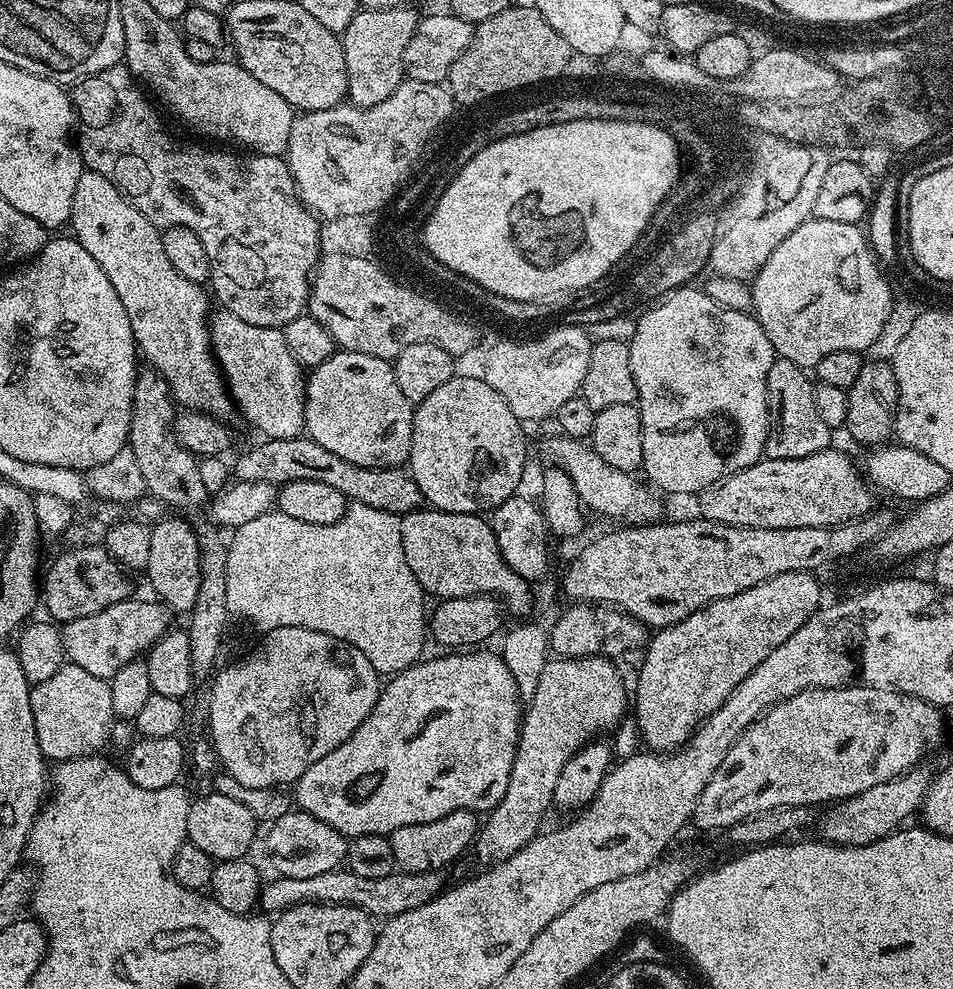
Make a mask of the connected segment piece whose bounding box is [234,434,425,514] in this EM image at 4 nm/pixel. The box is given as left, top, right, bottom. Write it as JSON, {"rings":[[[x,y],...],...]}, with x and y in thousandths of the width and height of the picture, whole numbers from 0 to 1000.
{"rings":[[[316,439],[304,443],[280,443],[272,446],[261,457],[256,457],[246,465],[246,481],[248,485],[258,487],[283,487],[288,490],[300,487],[339,487],[350,491],[350,495],[359,495],[359,499],[370,510],[392,512],[392,516],[405,516],[423,520],[435,518],[446,509],[446,504],[439,495],[434,483],[420,473],[385,473],[371,471],[371,467],[363,467],[363,463],[355,463],[355,459],[334,451],[334,447]]]}

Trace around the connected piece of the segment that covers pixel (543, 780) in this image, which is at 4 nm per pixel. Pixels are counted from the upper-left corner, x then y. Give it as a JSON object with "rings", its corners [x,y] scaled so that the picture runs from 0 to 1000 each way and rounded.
{"rings":[[[594,663],[574,668],[563,697],[548,720],[546,748],[541,751],[531,803],[511,822],[512,830],[502,837],[497,862],[505,875],[533,870],[565,844],[571,824],[580,816],[581,795],[590,775],[614,752],[633,745],[633,740],[641,741],[656,727],[655,715],[660,715],[661,700],[655,697],[655,688],[642,671],[645,670],[637,663]]]}

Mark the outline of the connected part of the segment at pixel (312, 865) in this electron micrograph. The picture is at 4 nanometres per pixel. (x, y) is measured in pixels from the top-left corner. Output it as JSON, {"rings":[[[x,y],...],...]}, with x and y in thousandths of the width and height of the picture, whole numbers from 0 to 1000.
{"rings":[[[305,819],[285,831],[280,839],[281,866],[295,886],[329,888],[329,884],[348,882],[362,873],[365,863],[363,846],[323,821]]]}

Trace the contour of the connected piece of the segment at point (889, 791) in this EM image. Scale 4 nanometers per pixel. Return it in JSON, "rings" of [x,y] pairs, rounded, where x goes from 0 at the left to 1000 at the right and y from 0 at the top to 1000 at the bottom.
{"rings":[[[962,775],[945,785],[934,787],[934,791],[925,791],[921,795],[913,795],[913,799],[905,799],[905,803],[870,812],[858,829],[859,848],[866,853],[909,855],[952,834],[956,830],[953,828],[969,818],[974,802],[976,785],[967,778],[969,776]]]}

